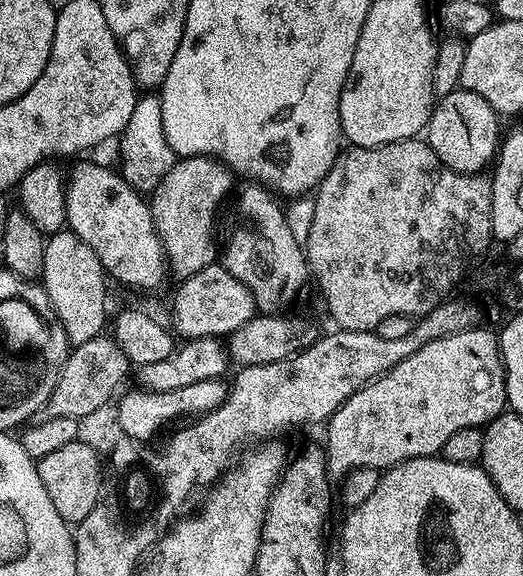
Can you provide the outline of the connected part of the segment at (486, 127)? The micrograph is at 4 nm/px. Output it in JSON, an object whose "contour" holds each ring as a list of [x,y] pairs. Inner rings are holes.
{"contour":[[[457,87],[452,93],[445,93],[432,106],[428,120],[426,140],[446,167],[456,173],[480,173],[483,165],[497,156],[502,141],[498,114],[482,95],[474,95],[470,90]]]}

